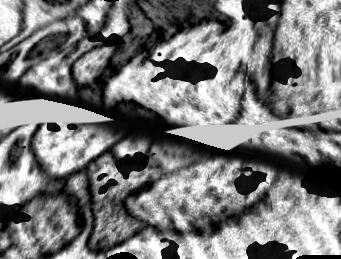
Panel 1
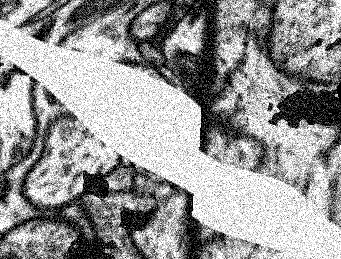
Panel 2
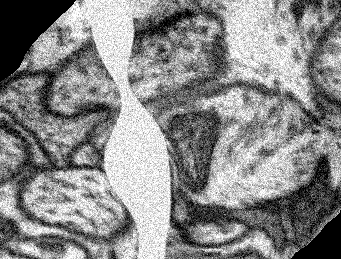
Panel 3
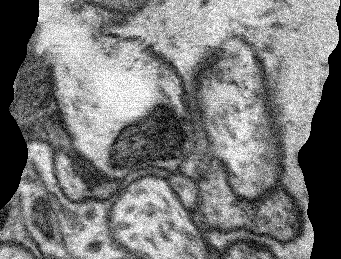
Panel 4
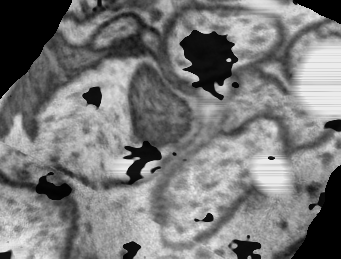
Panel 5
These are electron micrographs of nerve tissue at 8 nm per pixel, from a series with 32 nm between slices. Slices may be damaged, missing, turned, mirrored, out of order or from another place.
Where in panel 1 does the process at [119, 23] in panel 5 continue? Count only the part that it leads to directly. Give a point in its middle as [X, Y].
[89, 69]

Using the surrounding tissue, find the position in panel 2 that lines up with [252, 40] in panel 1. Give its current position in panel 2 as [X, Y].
[254, 10]

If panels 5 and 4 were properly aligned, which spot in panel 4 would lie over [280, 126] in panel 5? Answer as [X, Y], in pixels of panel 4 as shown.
[256, 197]

